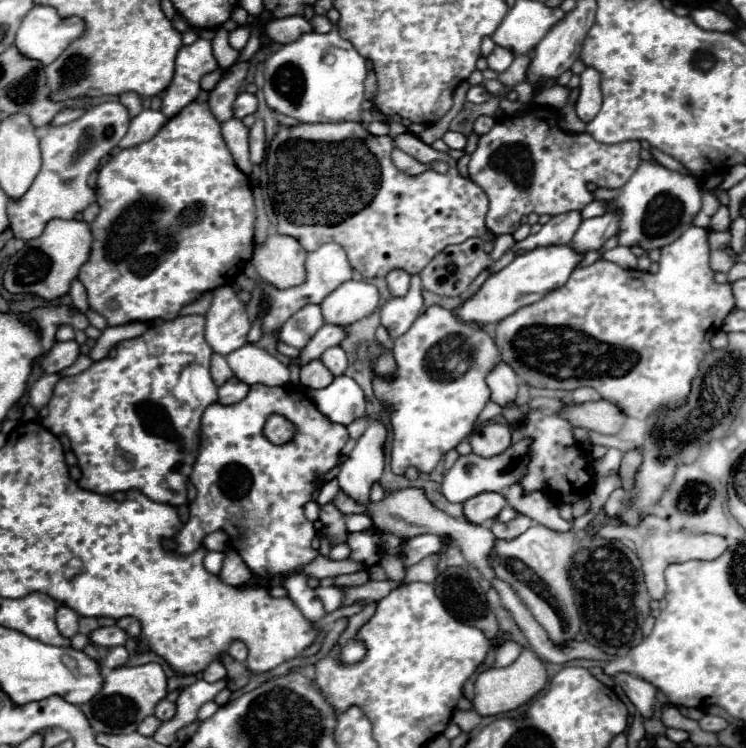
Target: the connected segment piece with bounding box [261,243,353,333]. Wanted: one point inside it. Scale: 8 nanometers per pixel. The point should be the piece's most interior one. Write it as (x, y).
(328, 267)

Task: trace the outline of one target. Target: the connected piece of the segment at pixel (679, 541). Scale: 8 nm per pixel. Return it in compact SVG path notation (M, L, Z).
M647 515L643 517L643 521L637 527L625 527L617 521L617 517L607 517L603 521L603 525L597 529L599 537L605 539L617 539L617 537L625 537L631 539L637 547L637 557L643 563L643 573L645 573L645 583L647 583L647 591L651 595L651 599L663 599L665 595L665 579L663 579L663 571L667 565L671 563L681 563L681 561L689 561L689 559L717 559L725 549L727 549L727 541L721 535L687 535L683 531L667 531L667 519L655 517L655 515Z

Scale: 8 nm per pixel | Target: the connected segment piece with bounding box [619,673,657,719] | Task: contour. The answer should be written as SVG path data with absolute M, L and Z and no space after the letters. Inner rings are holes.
M619 673L619 679L623 681L625 695L637 707L637 711L645 719L651 719L653 717L653 703L655 703L655 697L657 697L655 687L647 681L643 681L641 677L633 677L633 675L627 675L627 673Z

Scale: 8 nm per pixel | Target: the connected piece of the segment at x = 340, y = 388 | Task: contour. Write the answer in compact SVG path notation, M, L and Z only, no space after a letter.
M347 375L335 377L331 385L309 391L311 401L331 421L339 425L351 425L365 415L365 397L361 387Z

